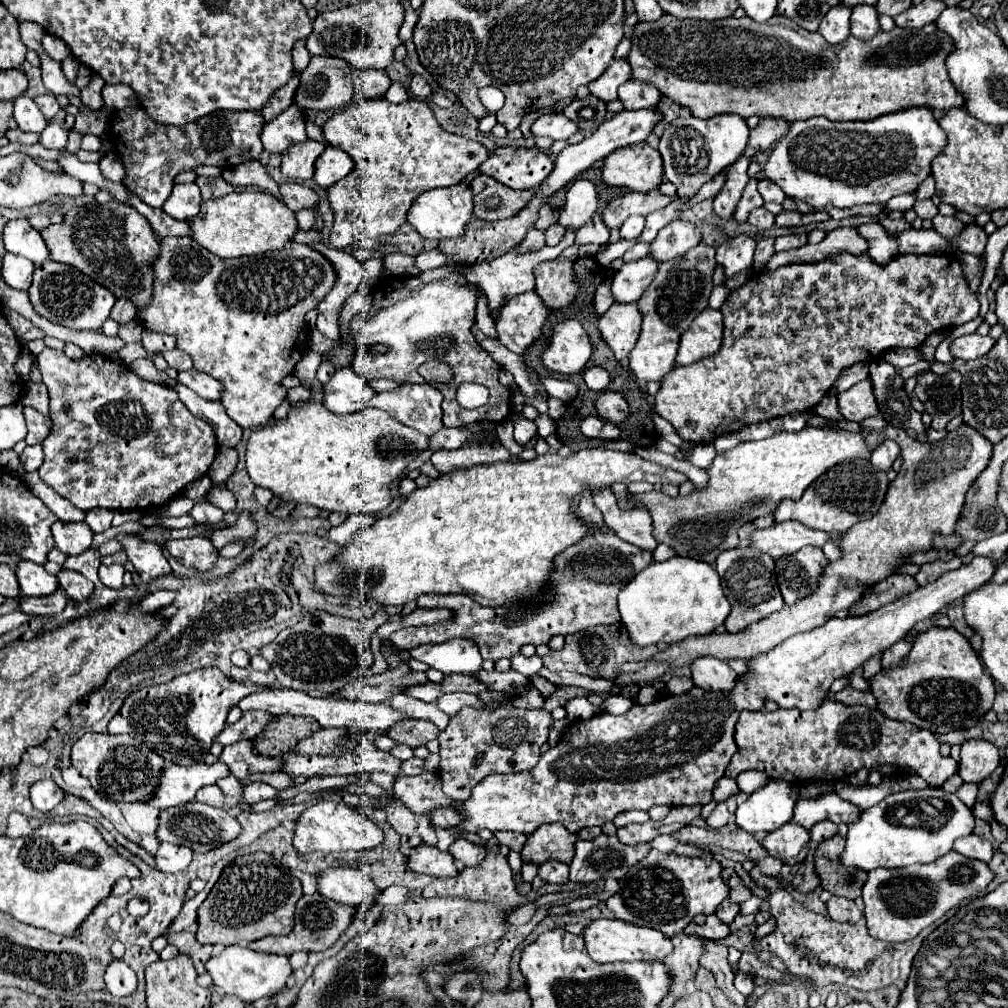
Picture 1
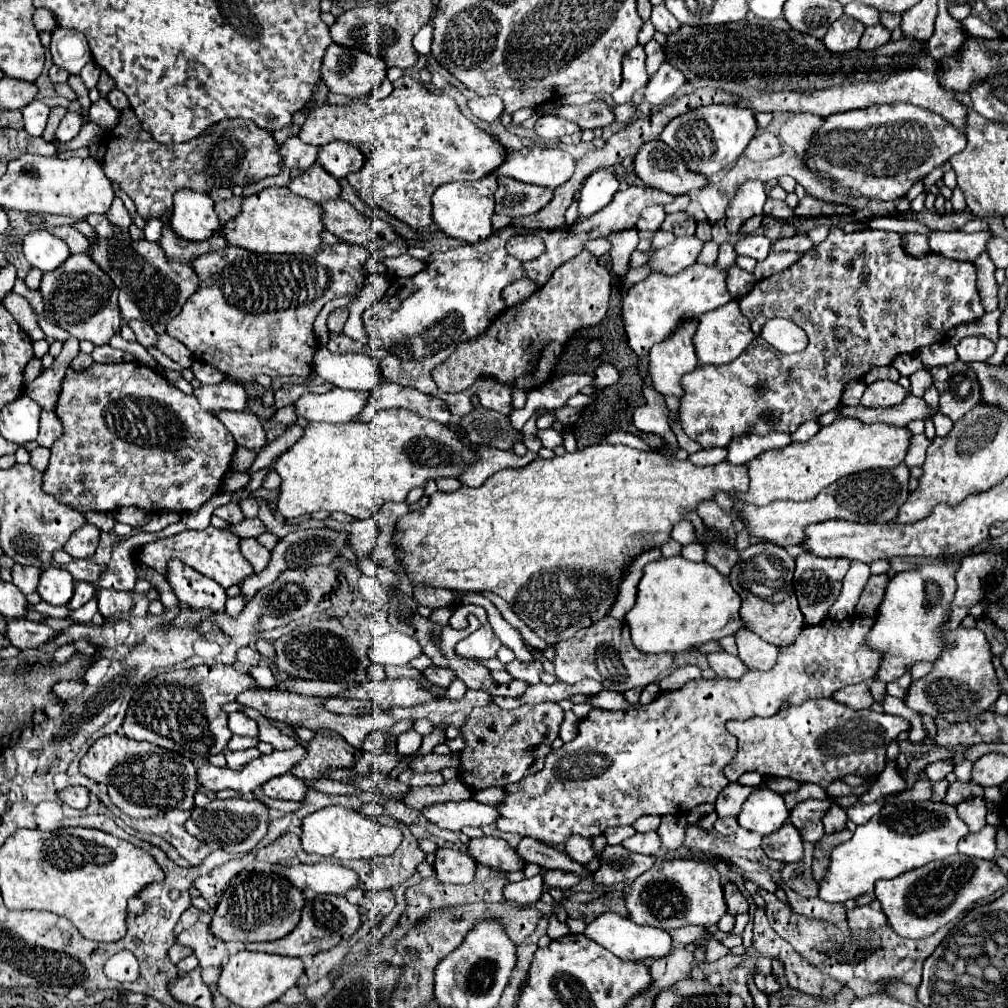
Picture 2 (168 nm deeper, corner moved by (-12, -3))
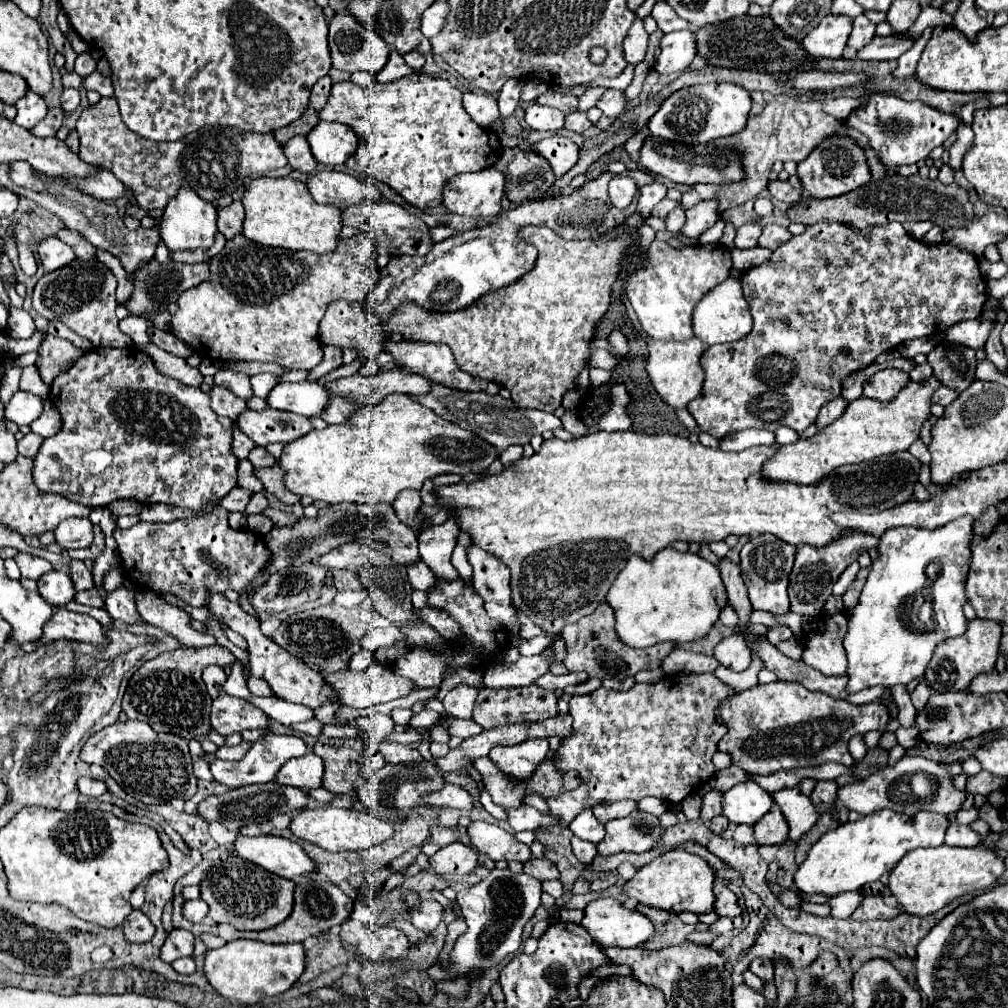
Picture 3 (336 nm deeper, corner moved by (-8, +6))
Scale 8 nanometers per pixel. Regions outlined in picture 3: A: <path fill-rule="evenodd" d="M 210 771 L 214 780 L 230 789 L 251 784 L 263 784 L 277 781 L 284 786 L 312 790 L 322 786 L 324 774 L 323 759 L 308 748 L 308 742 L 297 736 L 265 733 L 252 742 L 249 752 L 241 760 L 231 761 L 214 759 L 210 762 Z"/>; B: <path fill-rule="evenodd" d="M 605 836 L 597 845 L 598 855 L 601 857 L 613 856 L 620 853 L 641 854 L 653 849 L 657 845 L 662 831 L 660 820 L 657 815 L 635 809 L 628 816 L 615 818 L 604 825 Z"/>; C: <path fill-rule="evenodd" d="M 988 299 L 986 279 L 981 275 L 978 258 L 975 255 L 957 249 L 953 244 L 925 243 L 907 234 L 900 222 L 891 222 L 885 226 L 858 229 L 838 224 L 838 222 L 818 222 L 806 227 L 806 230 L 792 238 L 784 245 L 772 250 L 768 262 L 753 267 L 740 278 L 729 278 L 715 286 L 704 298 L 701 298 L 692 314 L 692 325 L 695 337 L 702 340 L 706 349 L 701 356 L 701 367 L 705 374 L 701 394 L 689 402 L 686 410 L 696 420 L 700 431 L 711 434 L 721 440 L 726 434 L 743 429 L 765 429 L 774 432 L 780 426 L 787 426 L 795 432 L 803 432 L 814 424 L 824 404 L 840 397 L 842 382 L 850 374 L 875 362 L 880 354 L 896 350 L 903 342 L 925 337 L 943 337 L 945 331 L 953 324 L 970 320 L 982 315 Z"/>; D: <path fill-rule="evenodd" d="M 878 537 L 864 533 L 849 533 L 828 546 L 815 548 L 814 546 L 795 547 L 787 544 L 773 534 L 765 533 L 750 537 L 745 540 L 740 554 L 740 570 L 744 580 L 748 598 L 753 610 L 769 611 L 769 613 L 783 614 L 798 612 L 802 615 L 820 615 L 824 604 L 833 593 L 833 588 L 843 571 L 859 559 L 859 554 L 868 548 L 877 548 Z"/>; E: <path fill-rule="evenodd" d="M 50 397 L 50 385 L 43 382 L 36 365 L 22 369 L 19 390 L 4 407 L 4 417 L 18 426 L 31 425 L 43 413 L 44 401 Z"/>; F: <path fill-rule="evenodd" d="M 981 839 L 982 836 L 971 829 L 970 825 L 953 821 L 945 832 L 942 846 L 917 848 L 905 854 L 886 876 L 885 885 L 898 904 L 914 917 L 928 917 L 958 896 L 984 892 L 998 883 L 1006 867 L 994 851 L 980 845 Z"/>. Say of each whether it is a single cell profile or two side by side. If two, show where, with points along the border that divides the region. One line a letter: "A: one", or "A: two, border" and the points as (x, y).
A: two, border (309, 750), (304, 754), (288, 759), (276, 772), (274, 780)
B: one
C: two, border (740, 278), (742, 292), (752, 317), (750, 330), (740, 340), (706, 347)
D: two, border (797, 547), (793, 558), (793, 565), (788, 576), (787, 596), (790, 610)
E: two, border (19, 390), (29, 391), (45, 399)
F: two, border (943, 843), (964, 847), (979, 845)

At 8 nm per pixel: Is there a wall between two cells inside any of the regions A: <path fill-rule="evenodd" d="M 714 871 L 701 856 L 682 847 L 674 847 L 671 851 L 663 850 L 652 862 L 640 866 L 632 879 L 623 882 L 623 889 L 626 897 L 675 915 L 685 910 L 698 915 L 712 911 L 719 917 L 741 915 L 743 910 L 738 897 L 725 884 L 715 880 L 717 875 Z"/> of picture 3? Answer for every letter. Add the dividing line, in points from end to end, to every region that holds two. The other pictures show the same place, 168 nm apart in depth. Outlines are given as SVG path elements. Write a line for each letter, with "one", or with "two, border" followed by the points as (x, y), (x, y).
A: two, border (716, 881), (712, 885), (714, 896), (712, 910)

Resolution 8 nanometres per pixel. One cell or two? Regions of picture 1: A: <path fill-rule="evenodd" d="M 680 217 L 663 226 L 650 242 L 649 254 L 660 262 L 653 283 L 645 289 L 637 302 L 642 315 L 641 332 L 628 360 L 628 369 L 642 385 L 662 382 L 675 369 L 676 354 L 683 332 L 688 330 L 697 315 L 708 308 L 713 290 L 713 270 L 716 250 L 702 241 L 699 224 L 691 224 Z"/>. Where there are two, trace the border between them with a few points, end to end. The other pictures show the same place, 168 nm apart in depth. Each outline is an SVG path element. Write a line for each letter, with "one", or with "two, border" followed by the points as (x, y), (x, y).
A: two, border (701, 241), (675, 259), (671, 258), (660, 263)

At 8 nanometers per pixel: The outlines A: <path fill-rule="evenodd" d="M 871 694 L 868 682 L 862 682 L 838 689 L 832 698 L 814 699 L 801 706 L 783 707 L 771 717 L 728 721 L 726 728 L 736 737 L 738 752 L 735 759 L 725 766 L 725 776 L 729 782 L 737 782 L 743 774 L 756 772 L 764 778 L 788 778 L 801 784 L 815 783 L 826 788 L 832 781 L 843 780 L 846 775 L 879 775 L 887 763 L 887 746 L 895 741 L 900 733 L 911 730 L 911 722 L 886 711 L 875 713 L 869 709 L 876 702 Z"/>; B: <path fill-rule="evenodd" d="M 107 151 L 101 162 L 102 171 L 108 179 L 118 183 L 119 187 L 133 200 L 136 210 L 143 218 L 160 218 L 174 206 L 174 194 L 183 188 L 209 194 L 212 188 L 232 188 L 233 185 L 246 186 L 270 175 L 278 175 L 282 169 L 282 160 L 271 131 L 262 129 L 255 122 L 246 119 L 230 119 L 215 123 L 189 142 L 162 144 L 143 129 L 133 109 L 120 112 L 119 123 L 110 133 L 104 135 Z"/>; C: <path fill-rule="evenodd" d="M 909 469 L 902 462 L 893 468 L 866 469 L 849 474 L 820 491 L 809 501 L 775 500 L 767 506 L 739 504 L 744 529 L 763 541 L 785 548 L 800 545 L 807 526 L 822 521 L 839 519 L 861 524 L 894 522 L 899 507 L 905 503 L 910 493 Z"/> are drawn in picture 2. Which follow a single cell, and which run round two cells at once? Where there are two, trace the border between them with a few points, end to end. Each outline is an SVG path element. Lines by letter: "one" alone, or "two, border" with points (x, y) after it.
A: two, border (832, 698), (855, 709), (868, 709)
B: one
C: one

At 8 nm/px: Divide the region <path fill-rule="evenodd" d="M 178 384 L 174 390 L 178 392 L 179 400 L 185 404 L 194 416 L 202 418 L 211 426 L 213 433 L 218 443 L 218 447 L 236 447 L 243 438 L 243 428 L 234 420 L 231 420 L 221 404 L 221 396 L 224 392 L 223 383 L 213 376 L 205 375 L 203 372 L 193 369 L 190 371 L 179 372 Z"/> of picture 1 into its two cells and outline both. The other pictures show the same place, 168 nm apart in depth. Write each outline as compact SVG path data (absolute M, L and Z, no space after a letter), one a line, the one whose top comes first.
M193 369L179 372L178 384L183 384L189 390L193 390L196 396L210 401L220 401L224 392L223 383L213 376L205 375L203 372Z
M183 384L175 385L174 390L194 416L202 418L211 426L218 447L236 447L242 441L243 428L229 418L221 401L202 399Z

